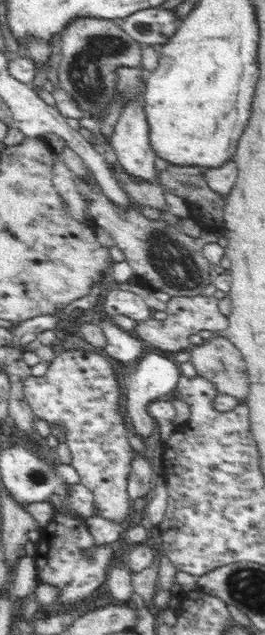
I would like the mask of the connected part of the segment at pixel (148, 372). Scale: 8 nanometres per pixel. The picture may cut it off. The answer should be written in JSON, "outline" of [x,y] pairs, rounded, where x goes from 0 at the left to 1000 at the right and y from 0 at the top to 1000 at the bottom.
{"outline":[[[581,554],[543,557],[506,573],[506,580],[483,592],[483,608],[475,611],[475,655],[483,655],[498,679],[521,688],[543,688],[547,693],[581,680],[585,666],[574,655],[558,654],[555,639],[574,631],[642,625],[638,620],[649,620],[672,608],[672,598],[683,594],[679,586],[672,575],[604,557],[581,557]]]}

